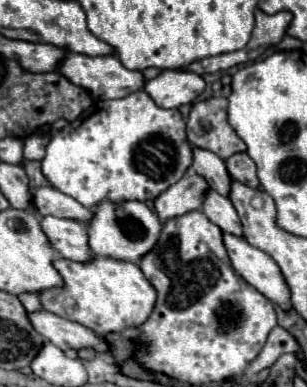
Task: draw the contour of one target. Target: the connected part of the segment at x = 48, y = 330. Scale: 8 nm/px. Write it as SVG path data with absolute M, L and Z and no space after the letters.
M35 311L27 315L33 329L41 333L47 341L57 345L61 351L67 351L67 349L77 351L81 347L93 347L95 351L101 351L101 353L107 351L107 343L103 341L103 337L79 323L67 321L49 311Z

